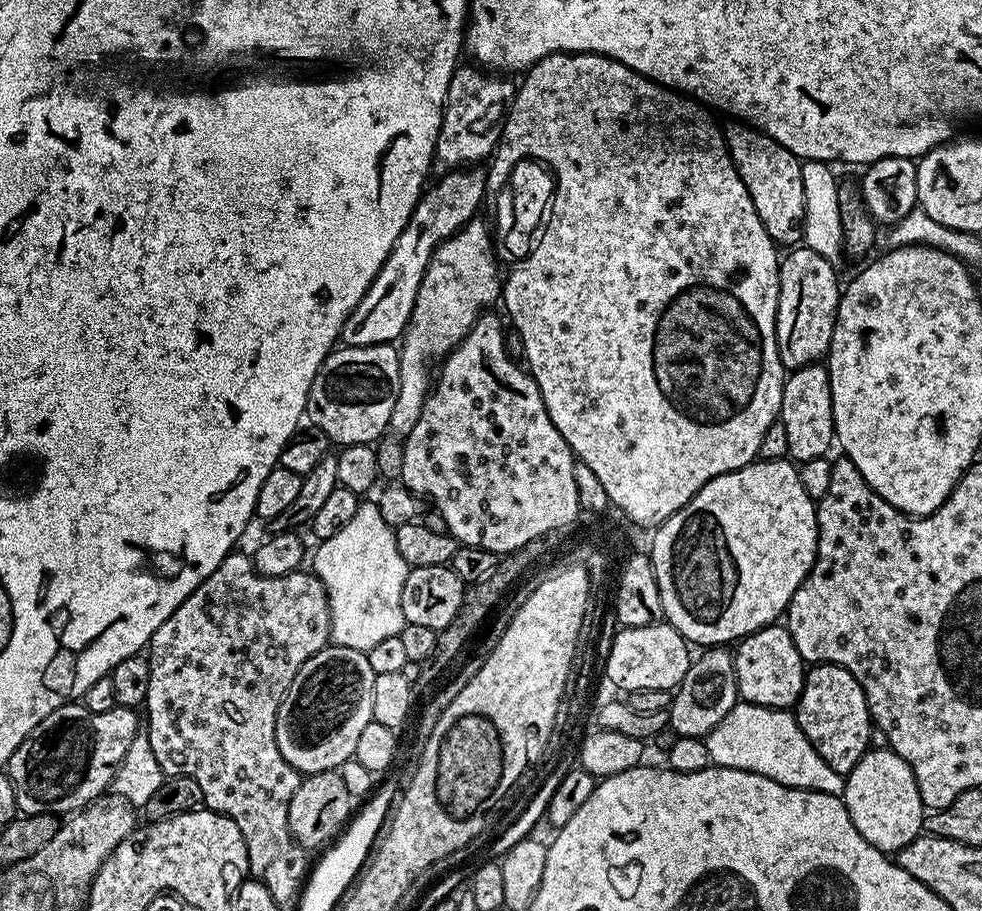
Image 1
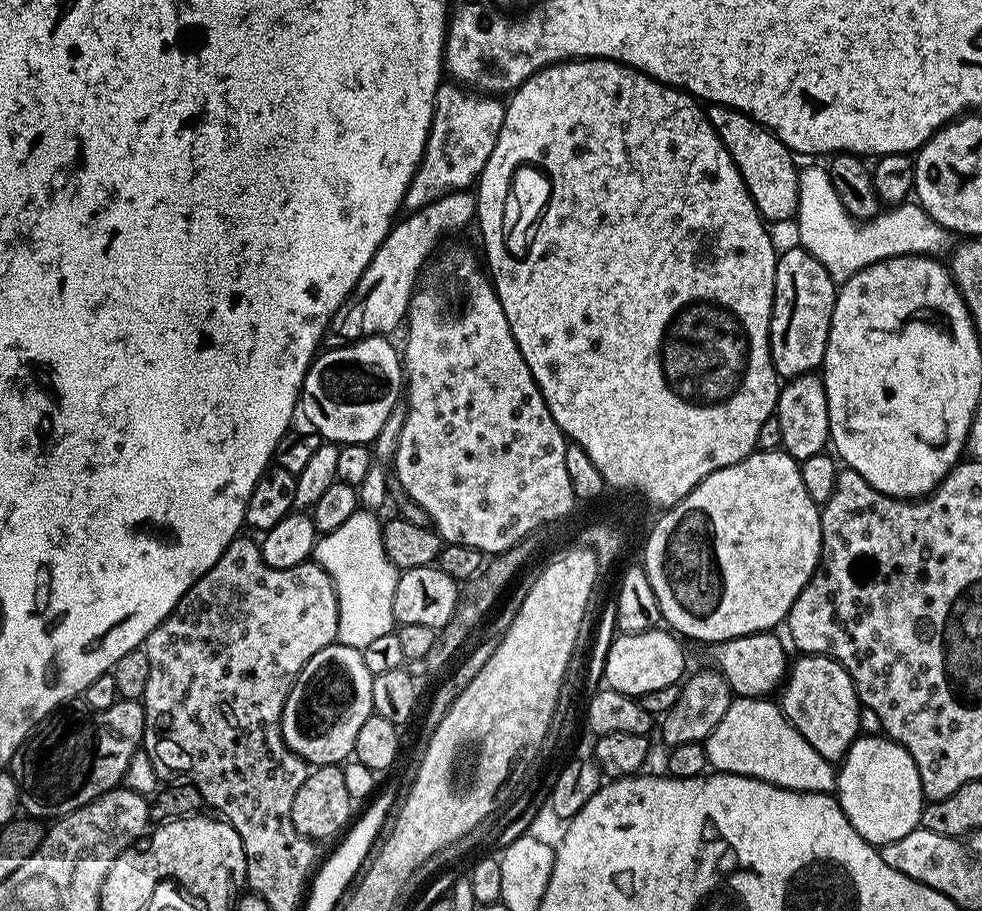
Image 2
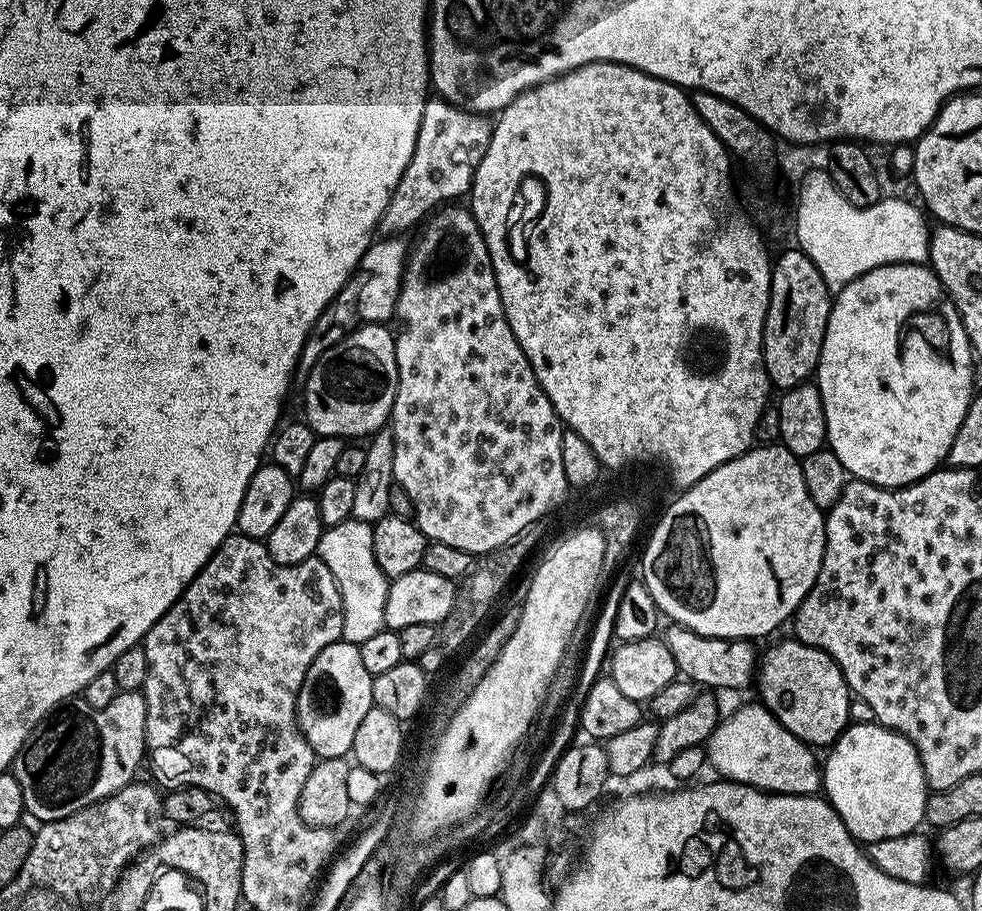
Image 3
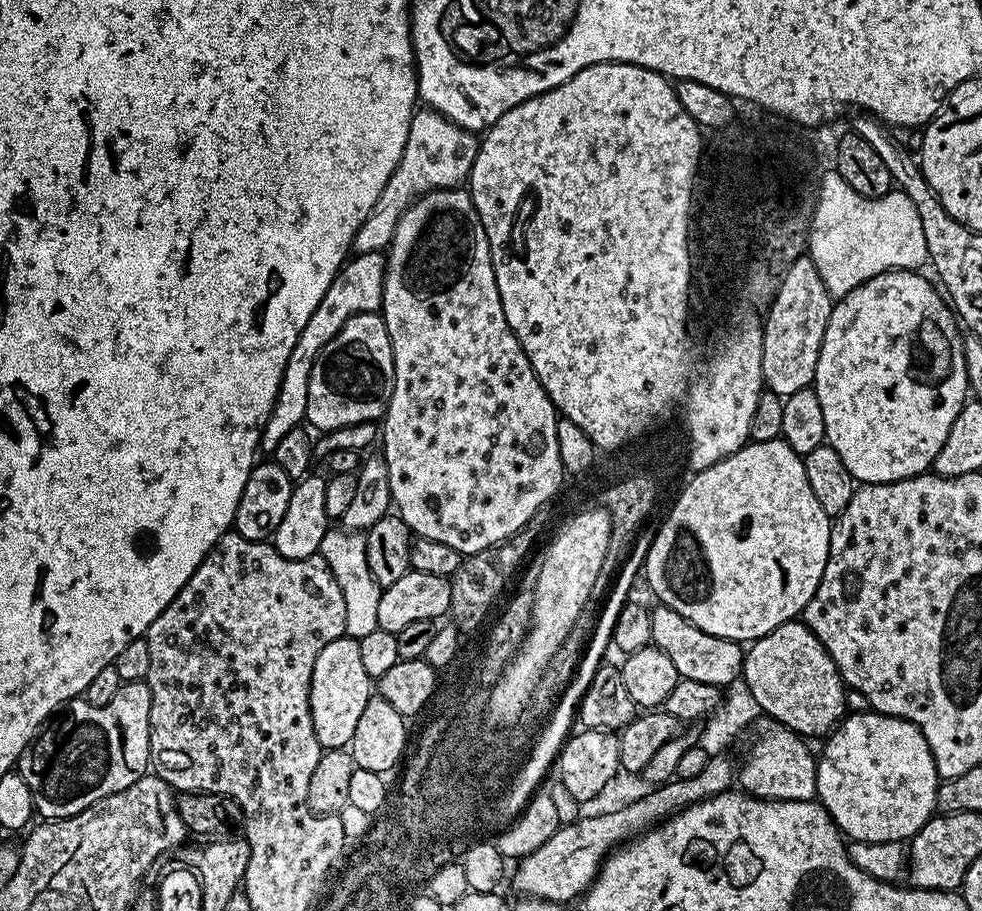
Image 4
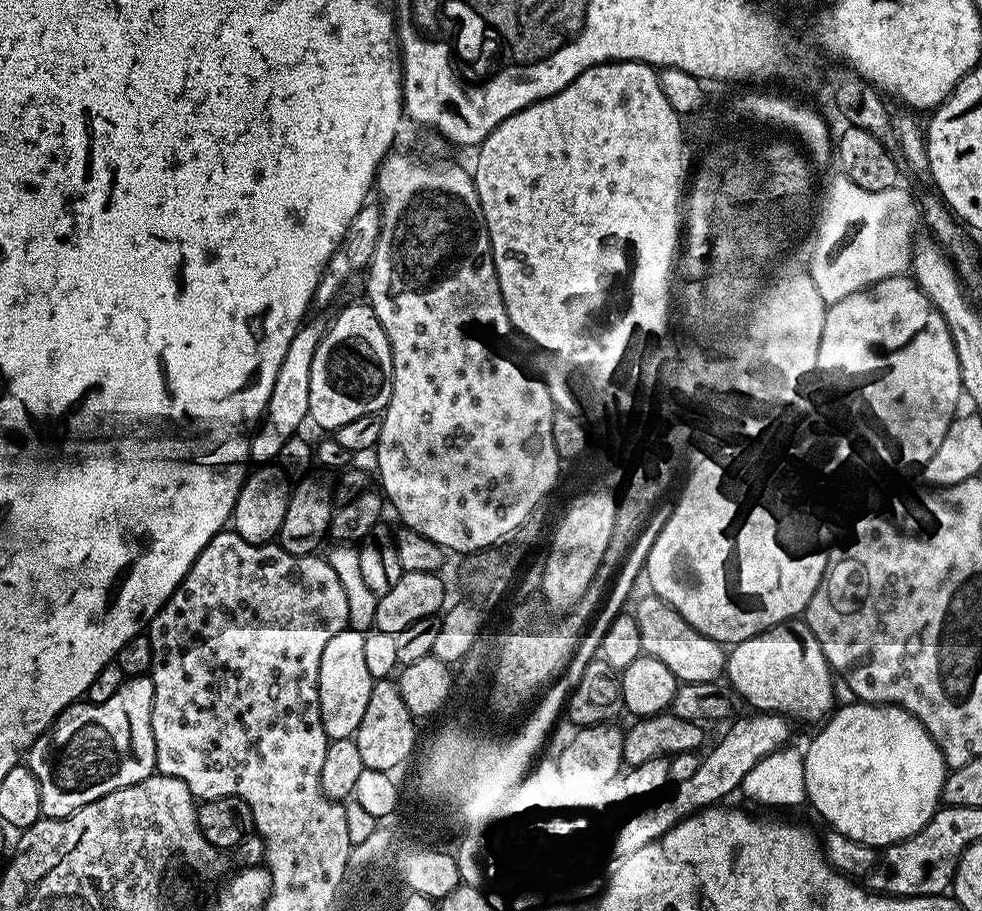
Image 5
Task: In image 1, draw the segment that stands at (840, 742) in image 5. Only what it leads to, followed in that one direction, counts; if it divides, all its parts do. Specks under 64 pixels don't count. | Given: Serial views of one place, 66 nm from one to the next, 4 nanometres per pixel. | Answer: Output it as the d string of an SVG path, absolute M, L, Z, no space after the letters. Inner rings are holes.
M873 747L860 759L845 779L842 799L858 834L880 852L900 852L921 835L926 809L918 794L918 782L914 782L908 763L887 747Z

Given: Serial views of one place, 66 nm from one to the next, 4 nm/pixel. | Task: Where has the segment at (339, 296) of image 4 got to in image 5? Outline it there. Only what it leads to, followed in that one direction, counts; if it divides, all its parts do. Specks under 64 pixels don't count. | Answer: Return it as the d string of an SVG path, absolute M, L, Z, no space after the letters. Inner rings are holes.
M311 320L301 324L294 334L290 347L286 350L286 358L282 358L282 366L278 366L278 376L274 378L274 388L270 390L270 402L258 421L258 427L251 433L248 454L253 465L264 466L275 461L282 445L297 435L304 420L306 424L309 419L310 366L314 362L314 350L326 331L325 321Z

